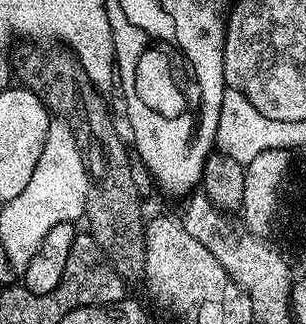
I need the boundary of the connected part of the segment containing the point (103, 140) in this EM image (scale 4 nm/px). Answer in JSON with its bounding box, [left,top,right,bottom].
[16,47,146,279]

